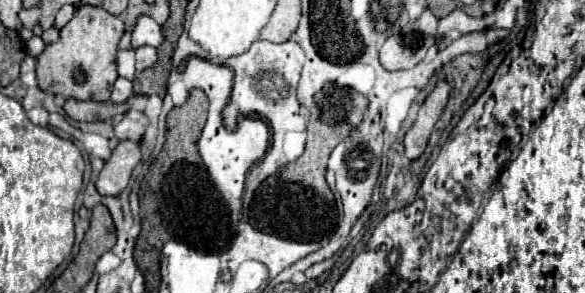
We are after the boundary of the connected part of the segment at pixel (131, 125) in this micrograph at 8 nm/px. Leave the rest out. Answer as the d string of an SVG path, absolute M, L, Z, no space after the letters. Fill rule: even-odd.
M129 109L125 113L125 117L115 125L115 137L117 139L131 139L131 141L139 141L145 133L149 125L149 119L145 113Z

